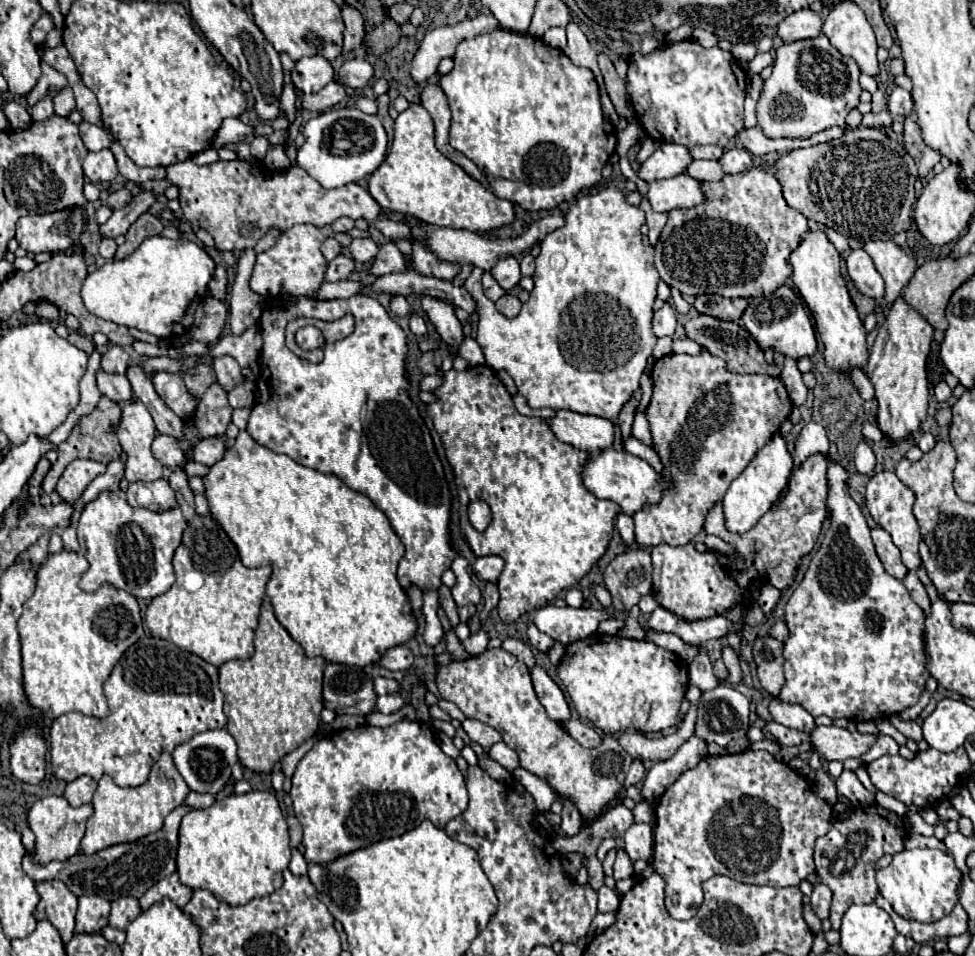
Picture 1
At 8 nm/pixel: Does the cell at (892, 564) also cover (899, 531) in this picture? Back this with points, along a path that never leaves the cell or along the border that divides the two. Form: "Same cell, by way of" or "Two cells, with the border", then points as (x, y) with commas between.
Two cells, with the border (879, 526), (890, 534), (892, 541), (900, 550), (902, 563), (904, 563), (909, 571)

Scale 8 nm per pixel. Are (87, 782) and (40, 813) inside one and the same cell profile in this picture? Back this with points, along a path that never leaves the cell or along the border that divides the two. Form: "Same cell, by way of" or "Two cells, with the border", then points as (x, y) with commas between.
Two cells, with the border (62, 795), (64, 796), (64, 799), (66, 799), (66, 801), (70, 803), (72, 807), (80, 807), (80, 805), (91, 804)

